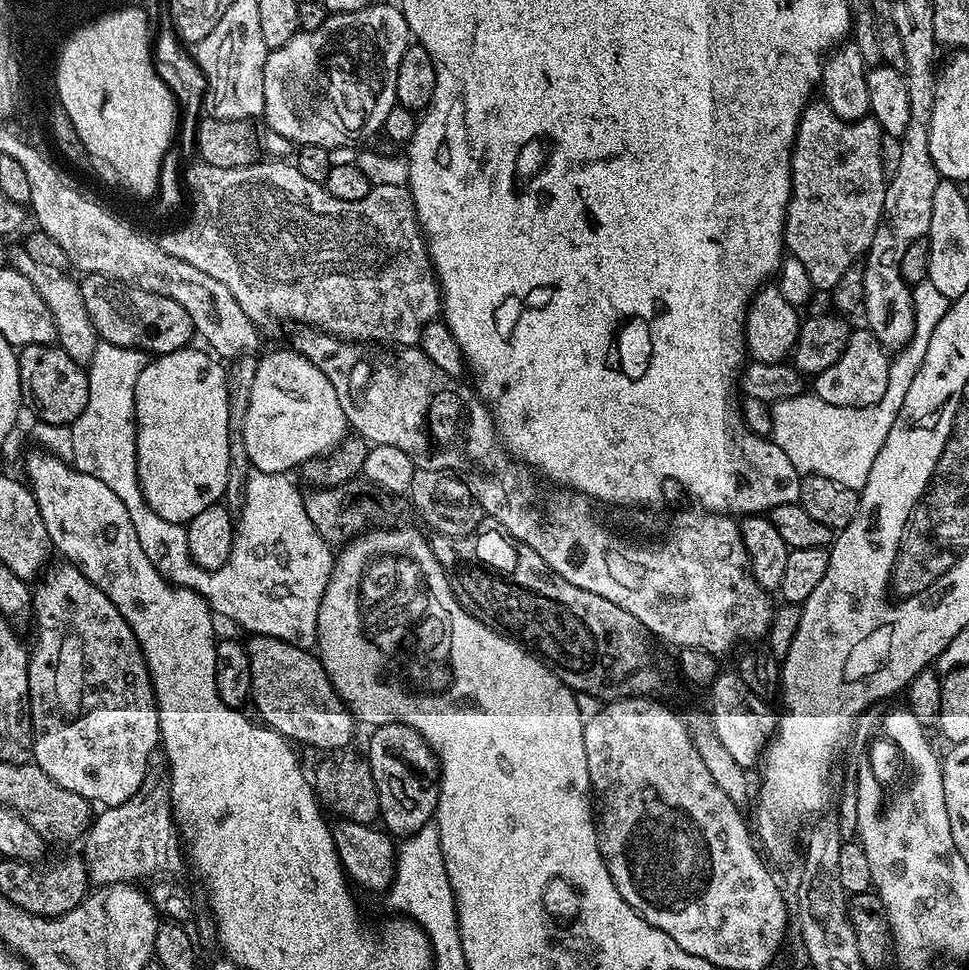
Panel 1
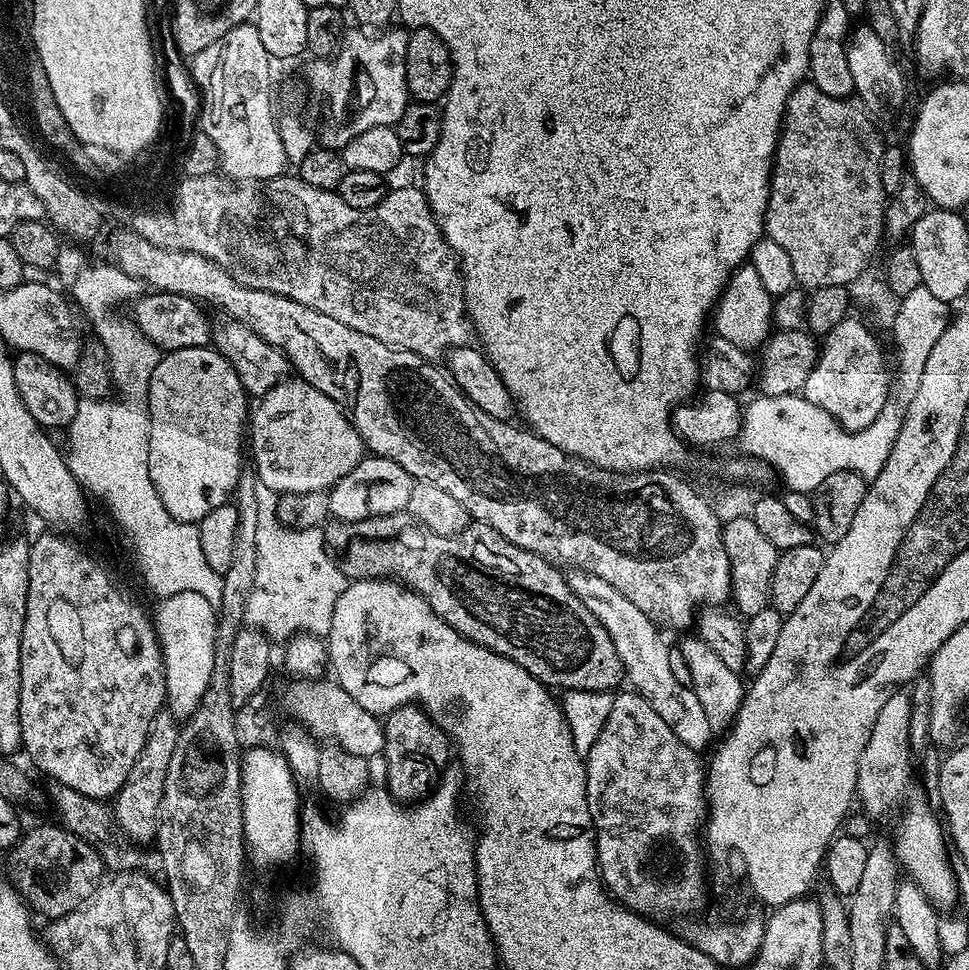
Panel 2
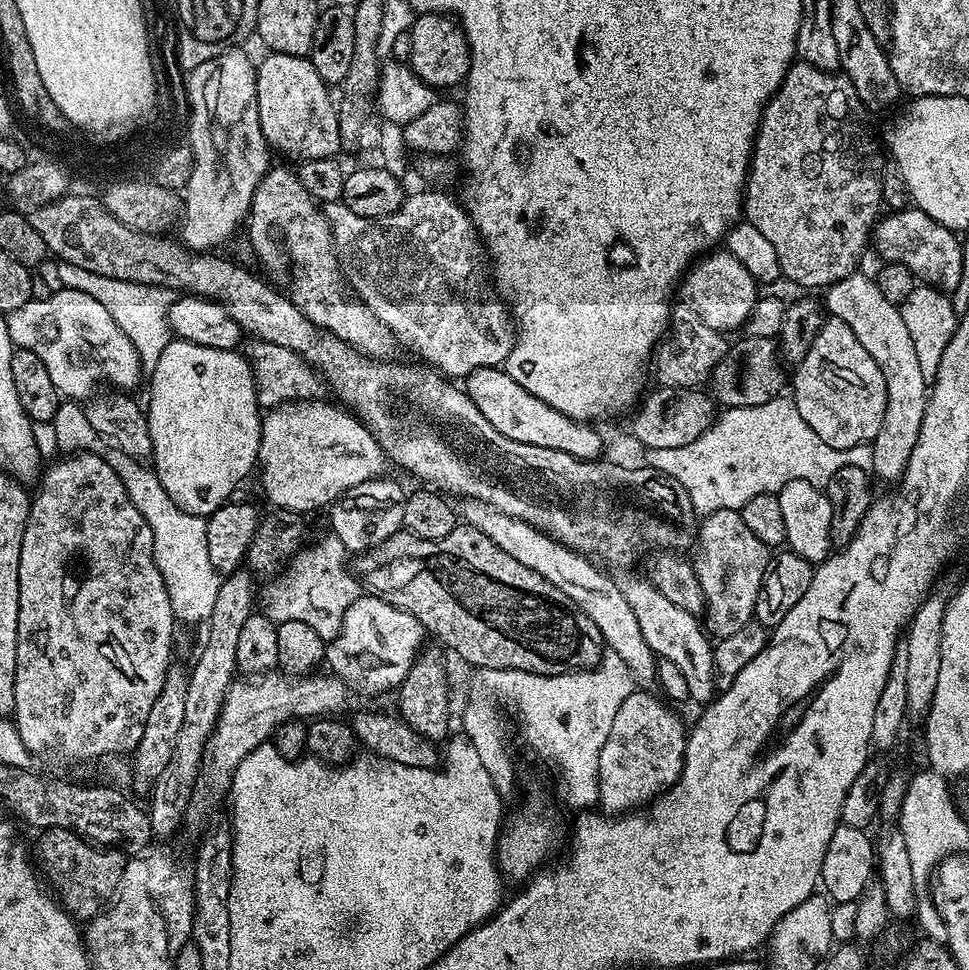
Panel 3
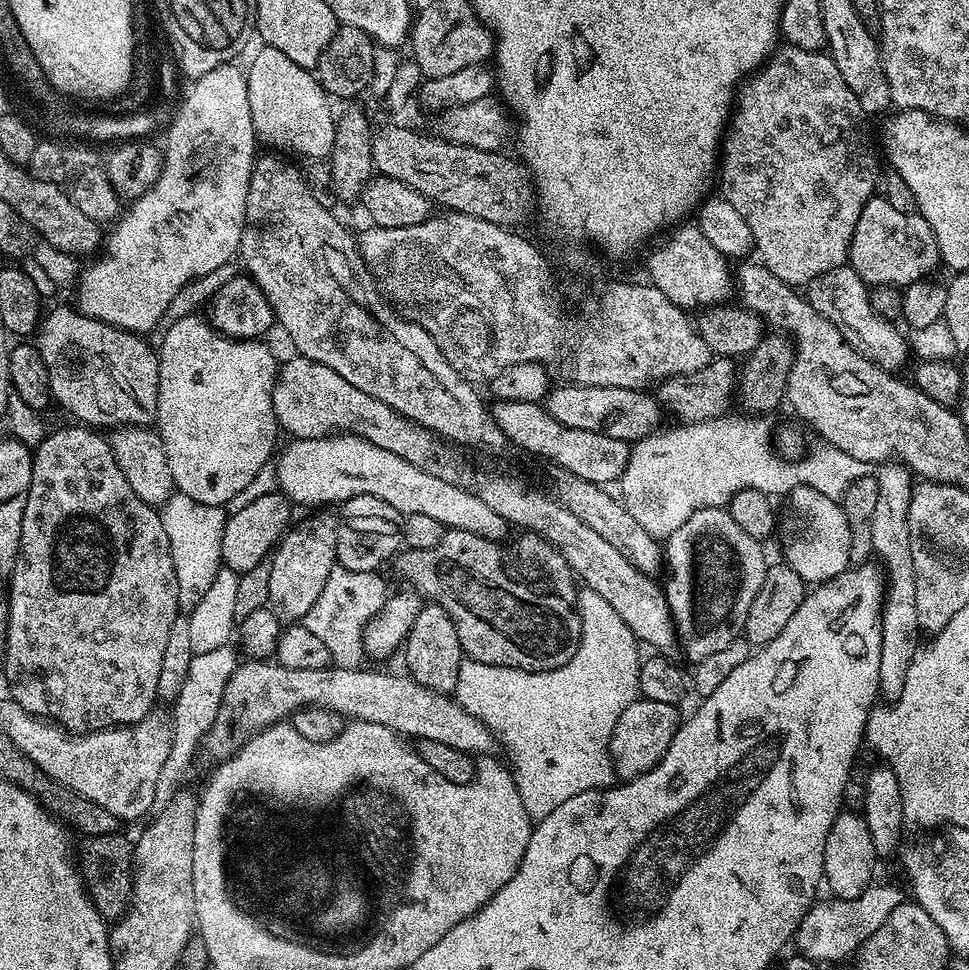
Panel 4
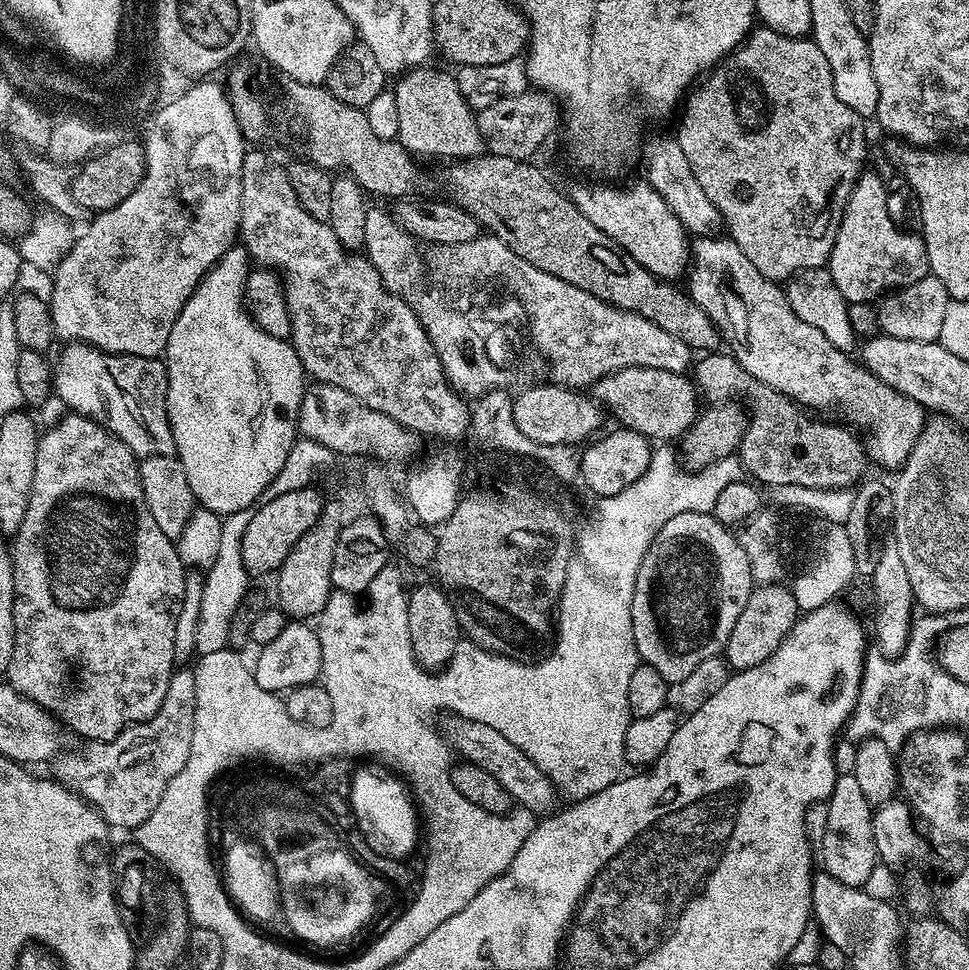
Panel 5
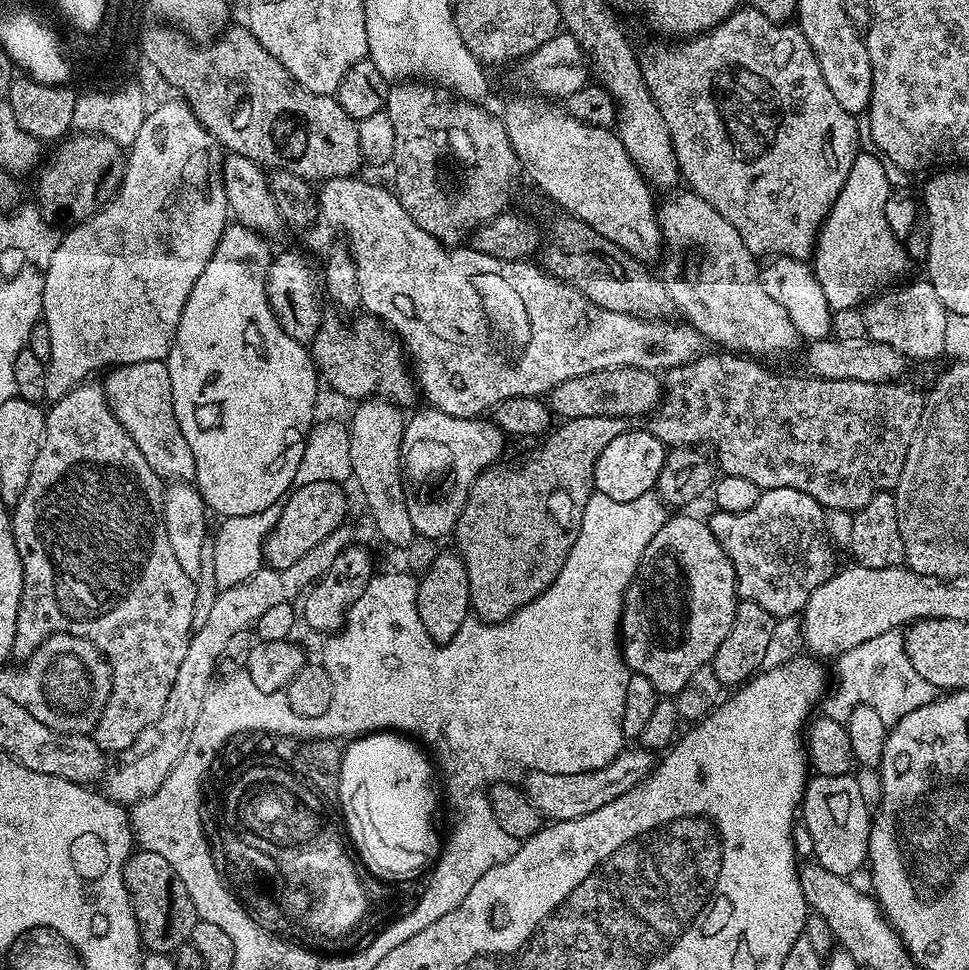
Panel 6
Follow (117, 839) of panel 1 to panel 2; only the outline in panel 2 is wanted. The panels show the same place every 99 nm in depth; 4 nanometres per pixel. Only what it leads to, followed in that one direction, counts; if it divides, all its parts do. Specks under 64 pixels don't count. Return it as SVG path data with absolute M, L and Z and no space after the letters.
M162 710L150 722L150 730L146 742L142 746L142 754L138 754L138 762L130 766L130 774L120 791L114 797L114 824L132 839L136 846L148 846L156 839L158 830L158 810L162 806L162 790L166 786L166 770L170 770L170 757L178 746L181 725L171 712Z

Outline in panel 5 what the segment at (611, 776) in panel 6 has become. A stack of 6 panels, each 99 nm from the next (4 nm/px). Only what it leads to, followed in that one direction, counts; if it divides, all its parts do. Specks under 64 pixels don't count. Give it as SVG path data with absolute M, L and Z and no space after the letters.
M452 718L449 720L452 721L448 724L446 736L450 741L451 747L459 755L461 752L464 755L461 757L467 763L482 766L482 770L486 770L493 778L498 778L498 782L502 782L502 786L508 792L509 797L517 805L528 808L529 811L535 814L548 814L557 807L557 786L518 746L514 746L514 742L510 742L510 738L506 738L506 734L494 730L494 726L490 726L486 722L463 718Z

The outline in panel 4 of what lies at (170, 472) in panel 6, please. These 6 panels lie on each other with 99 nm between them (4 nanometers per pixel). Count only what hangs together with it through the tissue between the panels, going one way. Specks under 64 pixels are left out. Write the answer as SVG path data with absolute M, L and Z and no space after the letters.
M72 306L47 313L34 336L42 362L50 370L53 401L76 419L73 421L96 430L148 426L155 421L160 357L144 340L143 335L85 316Z

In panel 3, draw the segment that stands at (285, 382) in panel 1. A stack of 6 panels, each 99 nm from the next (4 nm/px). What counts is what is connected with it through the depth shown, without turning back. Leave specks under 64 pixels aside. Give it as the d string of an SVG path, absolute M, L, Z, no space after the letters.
M321 399L297 400L295 404L279 404L265 411L260 422L260 459L258 476L264 487L264 496L272 508L281 508L309 514L315 508L327 509L354 486L362 482L381 479L385 475L386 457L374 434L351 411L332 404L322 404Z

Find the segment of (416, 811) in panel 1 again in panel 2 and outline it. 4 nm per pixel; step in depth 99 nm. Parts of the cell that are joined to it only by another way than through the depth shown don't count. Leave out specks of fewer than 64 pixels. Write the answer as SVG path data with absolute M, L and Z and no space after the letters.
M418 704L398 706L383 717L382 723L384 726L382 761L384 760L384 776L388 779L386 790L401 804L411 806L425 799L433 791L440 783L442 773L449 767L448 748L450 749L450 741L448 735L431 720L428 713Z

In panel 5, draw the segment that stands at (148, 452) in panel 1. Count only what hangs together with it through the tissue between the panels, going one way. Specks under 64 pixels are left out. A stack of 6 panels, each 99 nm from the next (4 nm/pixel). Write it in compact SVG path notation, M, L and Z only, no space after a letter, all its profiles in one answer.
M243 246L228 248L226 254L222 254L220 261L204 276L204 281L192 291L192 297L186 302L186 306L182 306L182 314L178 314L178 318L170 330L168 344L162 353L163 359L168 365L166 410L174 434L174 446L176 447L174 455L177 460L182 462L182 470L186 470L186 482L190 482L190 490L194 494L197 505L210 509L211 512L215 512L221 518L234 511L253 507L265 495L270 482L274 481L275 476L283 470L287 455L290 454L291 447L298 439L297 416L306 387L304 367L291 343L288 340L279 340L270 334L266 334L266 330L262 330L250 318L250 314L244 306L244 287L248 281L249 271L250 257L247 250Z

